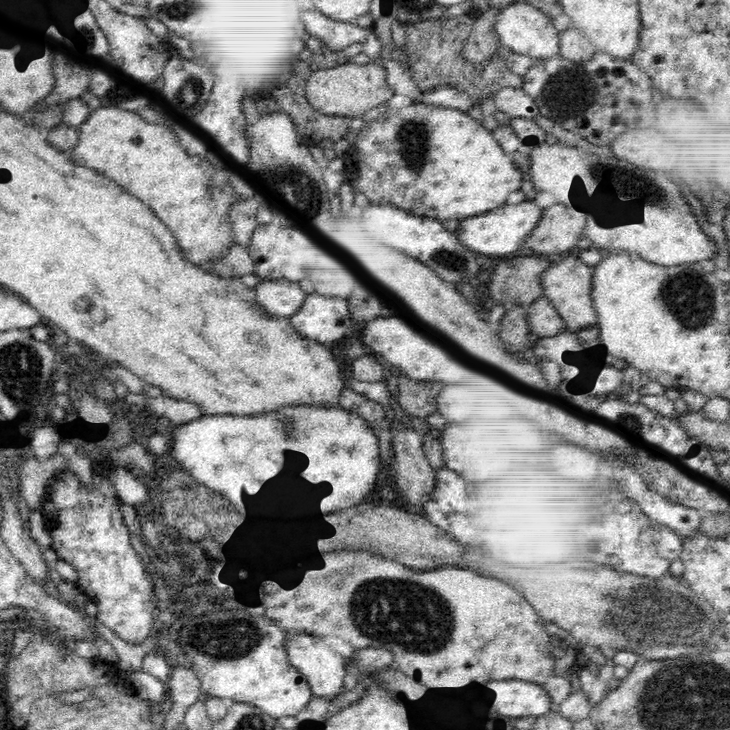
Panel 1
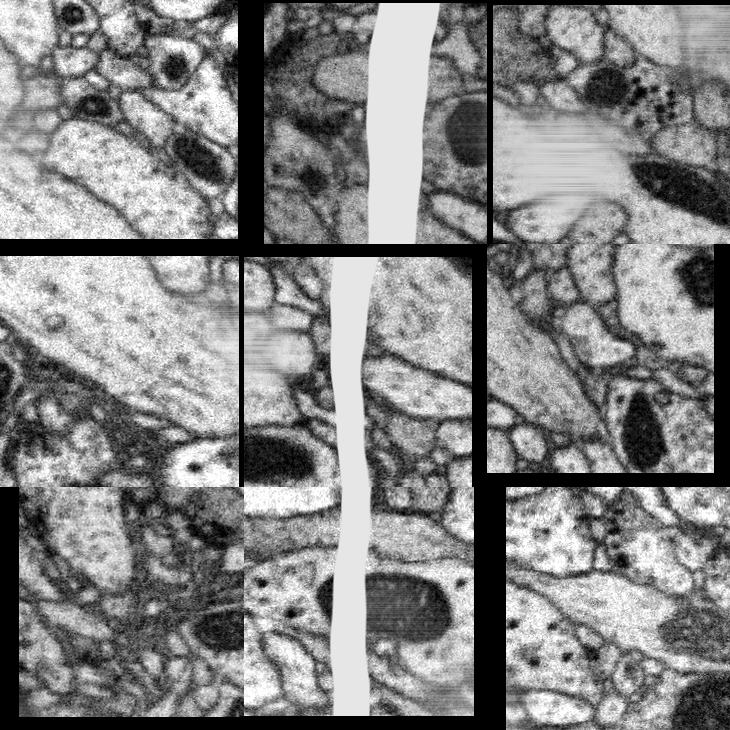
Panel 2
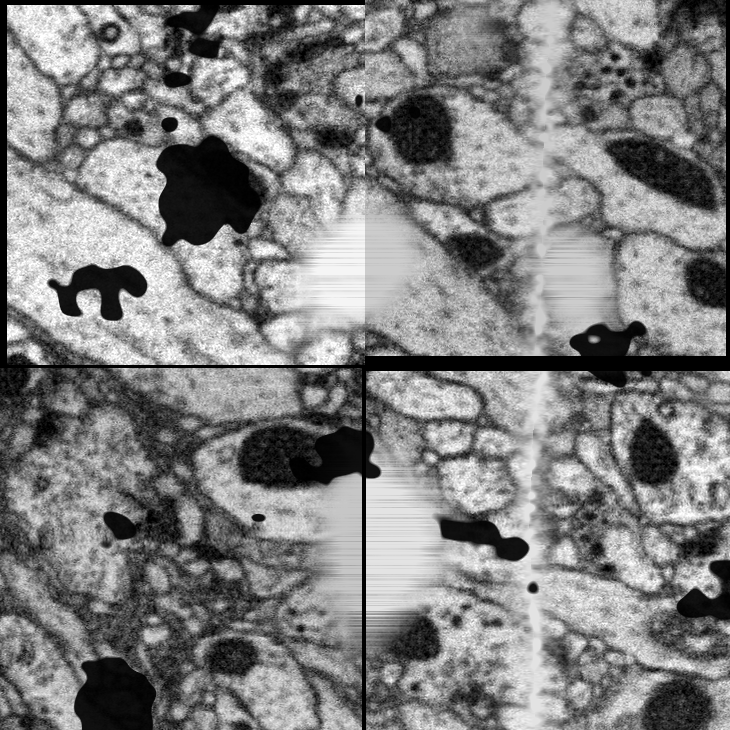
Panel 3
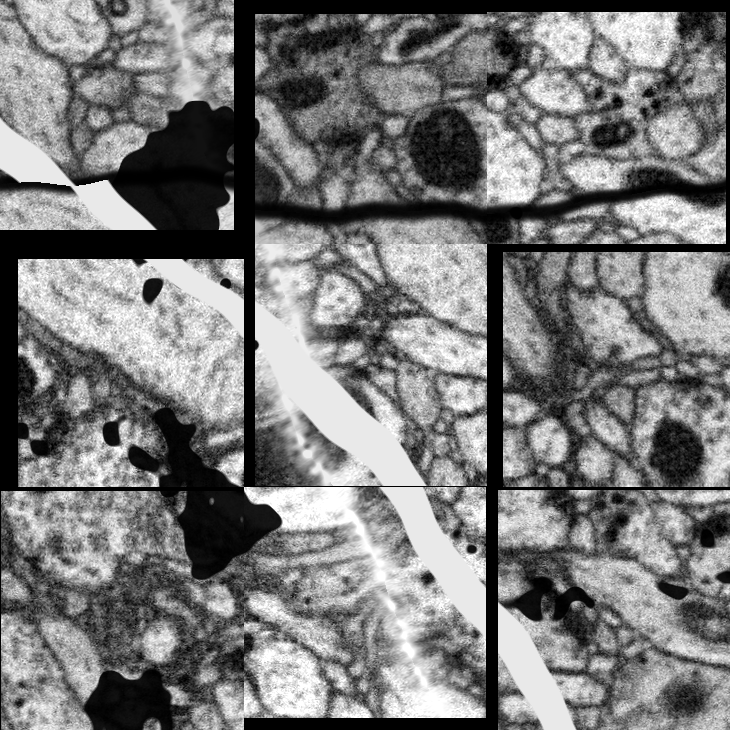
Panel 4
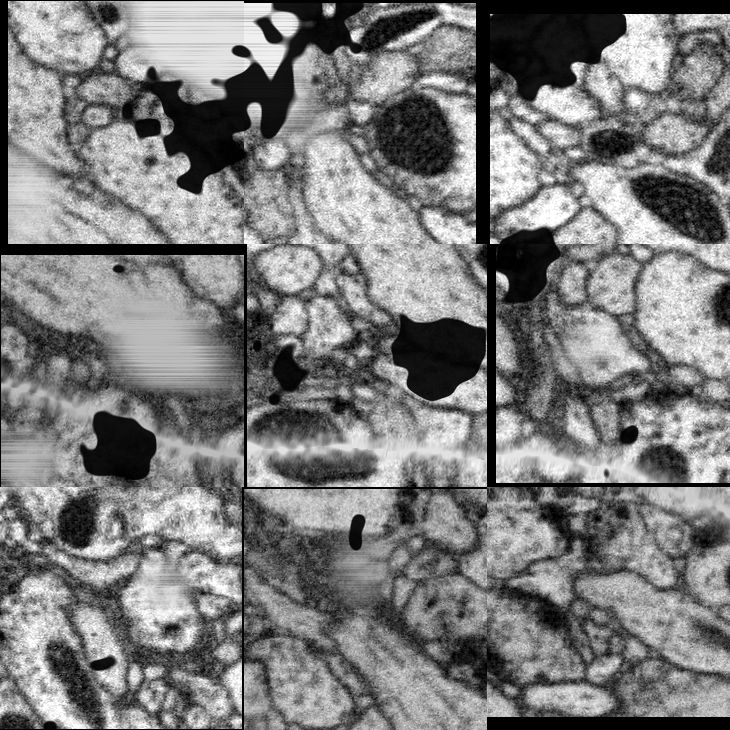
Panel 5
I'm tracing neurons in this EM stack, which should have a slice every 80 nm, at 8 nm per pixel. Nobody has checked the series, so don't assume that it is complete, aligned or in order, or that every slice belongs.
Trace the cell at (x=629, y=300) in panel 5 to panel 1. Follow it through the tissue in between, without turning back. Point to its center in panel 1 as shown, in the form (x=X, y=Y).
(x=569, y=285)

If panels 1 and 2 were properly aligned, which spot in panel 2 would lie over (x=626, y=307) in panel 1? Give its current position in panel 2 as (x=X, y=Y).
(x=637, y=282)

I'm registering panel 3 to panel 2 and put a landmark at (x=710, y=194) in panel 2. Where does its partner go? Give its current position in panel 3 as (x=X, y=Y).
(x=677, y=170)

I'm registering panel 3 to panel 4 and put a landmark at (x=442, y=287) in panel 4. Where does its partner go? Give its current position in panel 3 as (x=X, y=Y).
(x=423, y=324)

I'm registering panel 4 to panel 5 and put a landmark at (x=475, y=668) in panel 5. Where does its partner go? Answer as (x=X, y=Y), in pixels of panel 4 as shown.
(x=447, y=649)

